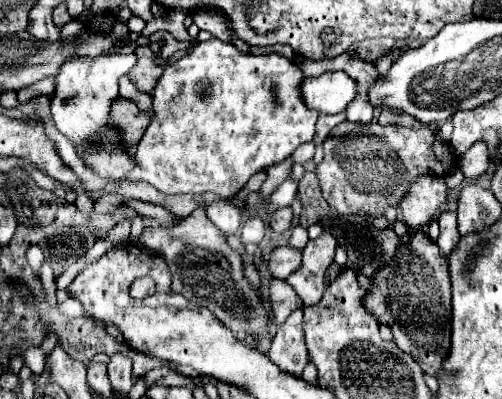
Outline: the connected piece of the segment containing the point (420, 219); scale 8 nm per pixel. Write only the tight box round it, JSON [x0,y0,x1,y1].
[400,176,446,230]

